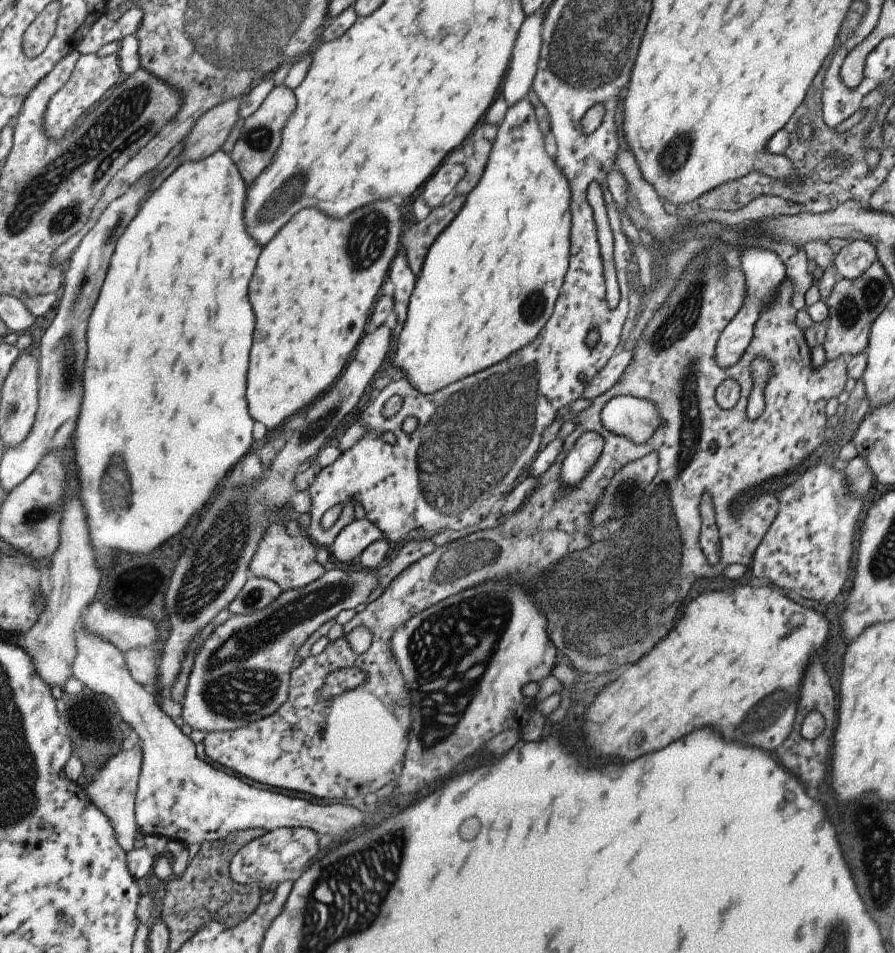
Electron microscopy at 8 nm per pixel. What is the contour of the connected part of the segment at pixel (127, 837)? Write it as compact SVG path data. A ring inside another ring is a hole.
M132 745L132 750L122 750L114 758L110 758L104 764L104 768L96 774L96 778L89 785L84 786L93 806L96 806L110 820L116 840L126 852L130 852L140 843L136 838L140 828L135 821L135 796L142 760L142 745Z

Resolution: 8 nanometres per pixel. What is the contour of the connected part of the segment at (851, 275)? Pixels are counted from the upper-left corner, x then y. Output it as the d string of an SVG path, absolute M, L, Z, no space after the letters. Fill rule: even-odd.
M862 239L848 241L848 244L835 255L838 277L850 280L858 278L872 266L876 259L874 244Z

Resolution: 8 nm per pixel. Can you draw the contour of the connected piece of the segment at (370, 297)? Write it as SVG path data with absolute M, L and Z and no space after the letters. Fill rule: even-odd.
M390 199L378 200L378 202L372 202L372 204L368 204L364 208L358 208L352 214L348 214L346 218L330 218L330 216L322 214L320 210L316 210L316 208L304 208L304 210L296 212L278 231L278 234L266 246L263 246L257 260L254 276L252 276L252 282L250 282L250 304L252 304L254 314L256 314L256 330L254 330L254 344L252 344L252 352L250 352L246 400L251 417L255 421L262 422L269 433L277 431L287 418L297 412L302 413L305 408L309 407L321 396L322 392L326 392L328 386L331 386L336 378L342 374L344 364L347 365L348 358L353 354L352 350L357 347L362 334L366 334L368 331L367 322L371 315L370 312L372 312L372 306L375 305L375 301L381 293L381 287L387 280L391 262L399 252L404 227L400 209Z

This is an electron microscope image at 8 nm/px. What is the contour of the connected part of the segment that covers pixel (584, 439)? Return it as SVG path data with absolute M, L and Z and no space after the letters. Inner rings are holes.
M594 431L584 432L562 460L562 484L576 488L600 458L603 446L604 439L600 434Z

